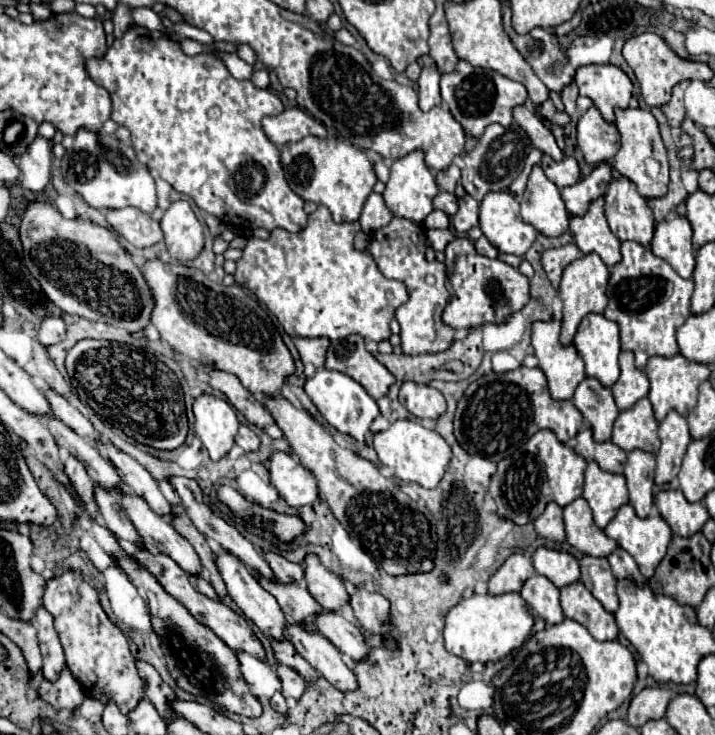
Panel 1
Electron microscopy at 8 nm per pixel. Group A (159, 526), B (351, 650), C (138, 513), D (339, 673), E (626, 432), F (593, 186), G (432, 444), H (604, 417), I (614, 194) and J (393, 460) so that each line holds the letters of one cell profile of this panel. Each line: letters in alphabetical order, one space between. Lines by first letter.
A C
B
D
E
F
G J
H
I

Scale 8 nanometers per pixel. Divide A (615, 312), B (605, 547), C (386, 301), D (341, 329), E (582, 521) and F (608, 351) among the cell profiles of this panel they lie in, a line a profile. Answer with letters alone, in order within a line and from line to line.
A
B E
C D
F

